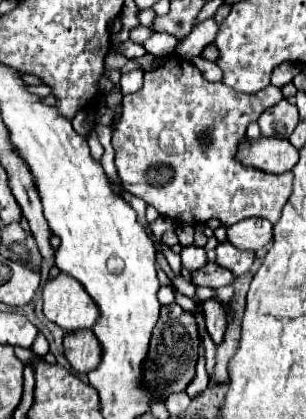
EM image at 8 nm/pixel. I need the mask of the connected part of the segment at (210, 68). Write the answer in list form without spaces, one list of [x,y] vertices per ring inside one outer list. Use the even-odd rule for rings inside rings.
[[[199,55],[199,57],[193,57],[193,59],[191,59],[191,63],[193,63],[195,67],[199,67],[199,71],[203,73],[203,77],[205,77],[207,81],[219,81],[219,79],[223,77],[221,69],[219,69],[213,61],[203,59],[201,55]]]

